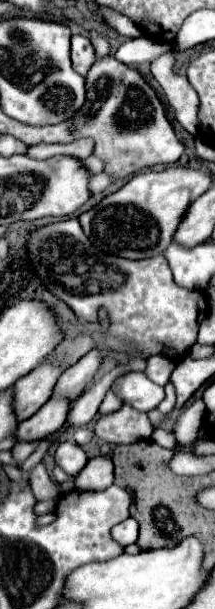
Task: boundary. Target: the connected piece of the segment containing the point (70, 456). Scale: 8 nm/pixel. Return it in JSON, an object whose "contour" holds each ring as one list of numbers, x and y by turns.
{"contour":[[63,441,63,443,57,447,55,463,57,463,67,475,77,475,77,473,85,467,85,463,87,463,87,453,85,453,77,443]]}

